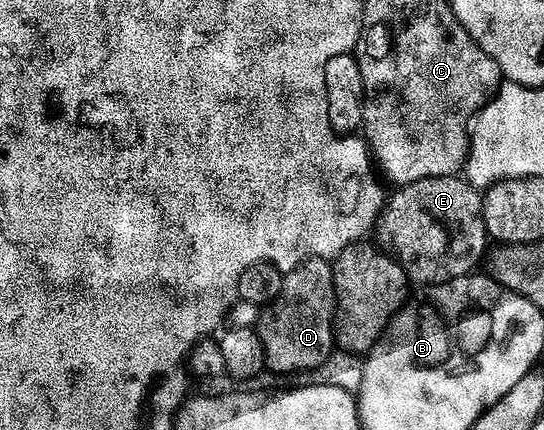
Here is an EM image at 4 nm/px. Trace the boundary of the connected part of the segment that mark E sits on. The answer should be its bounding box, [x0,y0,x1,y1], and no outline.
[375,174,487,285]

